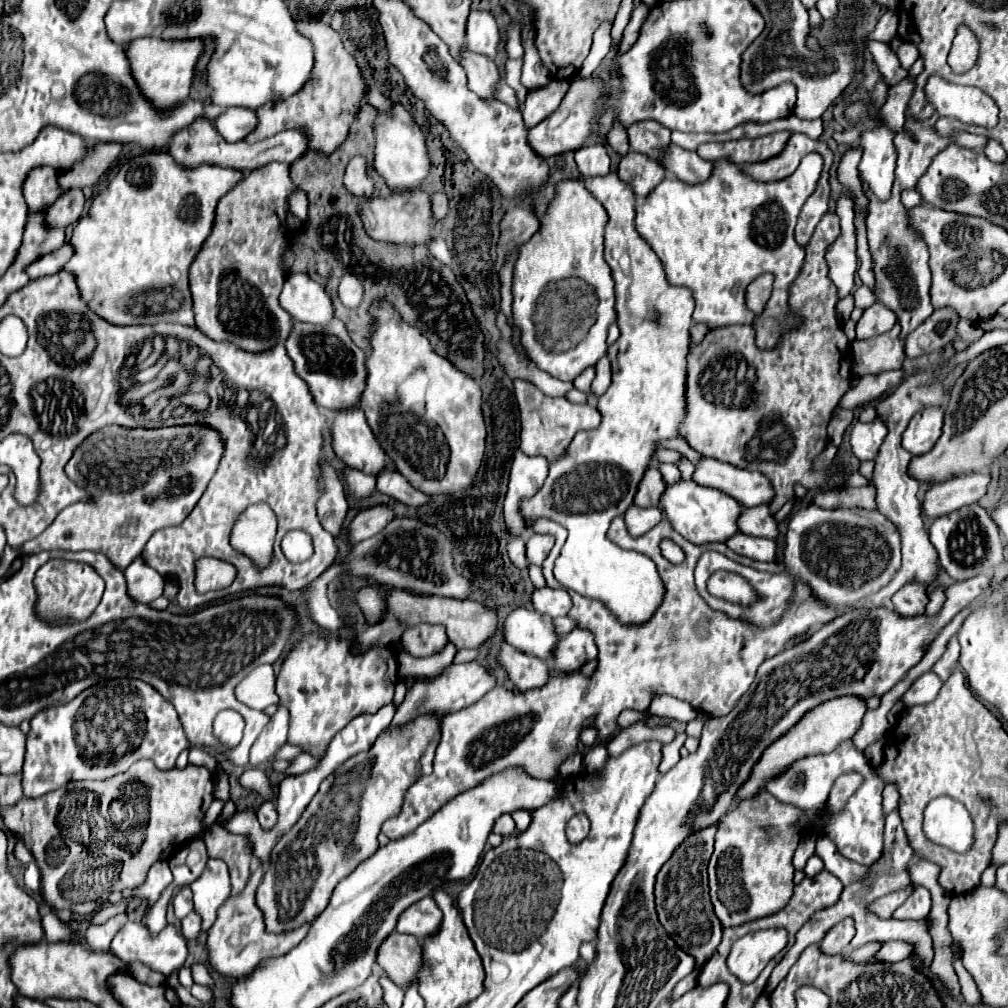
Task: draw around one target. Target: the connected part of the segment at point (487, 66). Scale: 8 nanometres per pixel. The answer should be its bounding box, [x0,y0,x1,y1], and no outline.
[457,50,499,100]

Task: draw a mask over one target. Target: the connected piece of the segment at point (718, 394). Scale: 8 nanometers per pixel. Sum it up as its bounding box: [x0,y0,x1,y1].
[679,212,851,512]

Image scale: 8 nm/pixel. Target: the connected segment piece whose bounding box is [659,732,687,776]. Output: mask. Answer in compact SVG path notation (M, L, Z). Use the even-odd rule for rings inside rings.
M685 732L677 735L677 738L671 742L671 744L665 744L663 746L663 760L661 760L661 766L659 766L659 774L667 774L677 762L679 762L679 748L682 748L687 734Z

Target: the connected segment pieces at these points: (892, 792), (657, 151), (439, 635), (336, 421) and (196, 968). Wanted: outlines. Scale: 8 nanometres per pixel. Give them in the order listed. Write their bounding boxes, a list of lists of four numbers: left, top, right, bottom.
[[883,784,899,816],[629,122,671,164],[401,624,447,656],[329,408,385,474],[191,964,213,988]]

